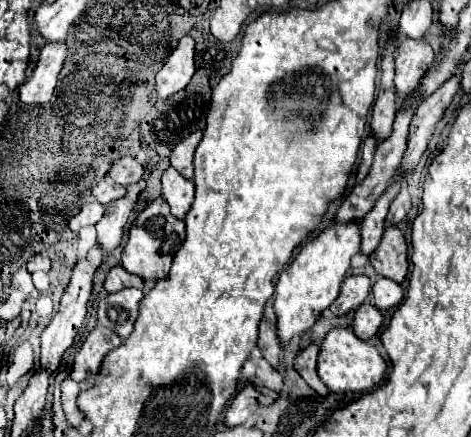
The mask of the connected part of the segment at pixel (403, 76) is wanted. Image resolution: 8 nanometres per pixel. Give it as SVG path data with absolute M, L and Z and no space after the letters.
M404 38L396 48L396 98L402 102L420 82L420 78L428 72L430 64L434 60L434 50L428 42L416 42L410 38Z

